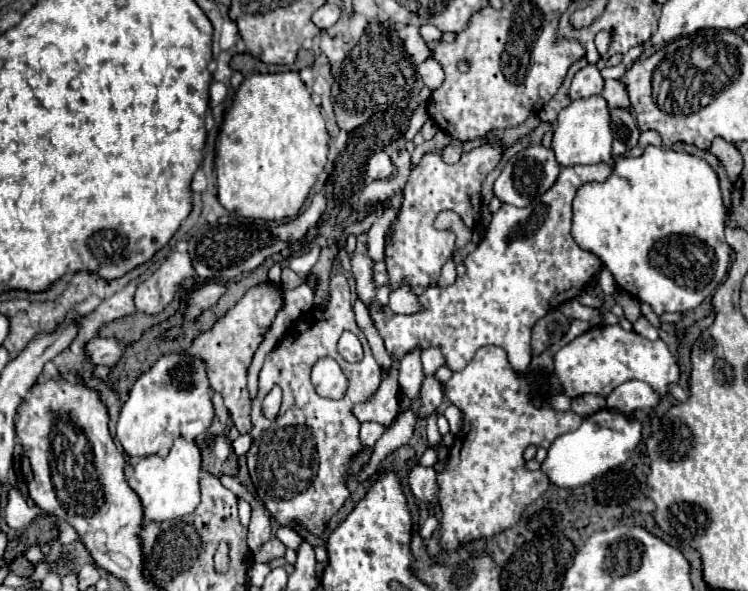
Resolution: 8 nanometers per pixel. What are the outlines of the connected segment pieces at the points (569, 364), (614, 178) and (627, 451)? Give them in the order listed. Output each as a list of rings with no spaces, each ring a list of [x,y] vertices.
[[[618,323],[590,327],[584,335],[562,347],[554,357],[554,373],[564,387],[564,395],[570,399],[586,393],[608,395],[632,379],[646,381],[660,395],[666,395],[670,393],[670,385],[678,383],[680,377],[678,363],[662,339],[650,341],[634,331],[622,329]]]
[[[646,147],[642,157],[620,157],[616,159],[614,167],[612,167],[612,175],[608,177],[608,181],[604,183],[586,183],[584,187],[580,187],[580,191],[576,193],[574,199],[574,217],[572,217],[572,237],[574,241],[586,249],[592,251],[594,255],[598,255],[604,263],[606,269],[612,271],[616,283],[628,291],[632,297],[638,297],[638,301],[648,303],[656,315],[662,313],[684,313],[690,309],[696,309],[706,297],[710,297],[712,293],[716,293],[716,289],[722,285],[726,273],[728,273],[728,265],[730,265],[730,255],[732,249],[724,239],[724,227],[726,227],[726,217],[728,217],[728,209],[722,203],[722,195],[720,195],[720,187],[718,187],[718,175],[716,171],[702,159],[682,153],[682,151],[672,151],[666,147]]]
[[[602,409],[594,415],[584,417],[576,431],[560,435],[548,449],[548,457],[542,463],[544,475],[558,487],[582,487],[594,481],[598,475],[626,463],[632,451],[642,441],[640,421],[626,417],[614,409]]]

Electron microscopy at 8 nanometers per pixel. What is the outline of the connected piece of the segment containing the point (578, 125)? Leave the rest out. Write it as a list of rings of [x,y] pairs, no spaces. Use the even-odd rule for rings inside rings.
[[[594,95],[588,99],[576,99],[566,109],[560,111],[552,149],[562,167],[566,165],[592,165],[592,163],[612,163],[612,127],[610,127],[610,107],[602,95]]]

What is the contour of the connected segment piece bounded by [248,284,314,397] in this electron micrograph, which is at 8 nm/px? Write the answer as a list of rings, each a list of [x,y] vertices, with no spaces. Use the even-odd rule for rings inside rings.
[[[301,284],[296,289],[283,292],[283,301],[280,311],[276,313],[268,333],[264,333],[262,343],[258,345],[258,351],[254,353],[254,361],[250,365],[248,371],[248,389],[250,389],[250,397],[256,395],[258,389],[258,373],[262,369],[264,357],[280,343],[280,339],[286,335],[286,331],[304,315],[314,307],[314,291],[307,284]]]

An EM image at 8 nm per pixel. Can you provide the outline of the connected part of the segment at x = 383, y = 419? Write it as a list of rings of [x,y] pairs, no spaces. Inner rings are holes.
[[[392,357],[392,367],[382,369],[382,383],[374,397],[364,403],[358,403],[352,413],[364,423],[374,421],[384,425],[386,429],[392,427],[398,411],[400,411],[400,385],[398,385],[398,367],[400,357]]]

